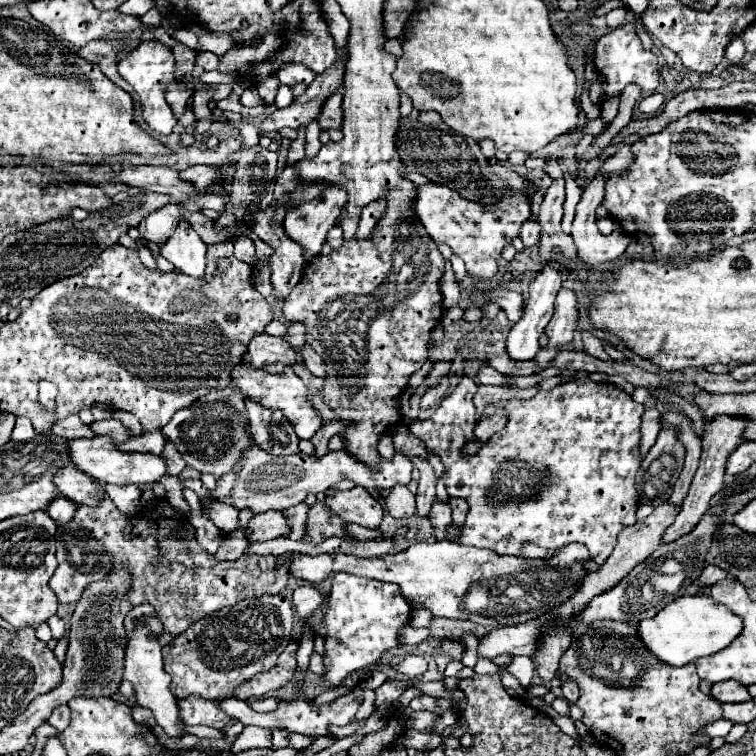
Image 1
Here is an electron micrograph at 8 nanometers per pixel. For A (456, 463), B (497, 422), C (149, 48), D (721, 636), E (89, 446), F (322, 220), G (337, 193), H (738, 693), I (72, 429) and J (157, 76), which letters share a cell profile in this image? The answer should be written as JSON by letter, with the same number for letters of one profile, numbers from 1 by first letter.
{"A":1,"B":2,"C":3,"D":4,"E":5,"F":6,"G":6,"H":7,"I":8,"J":3}

